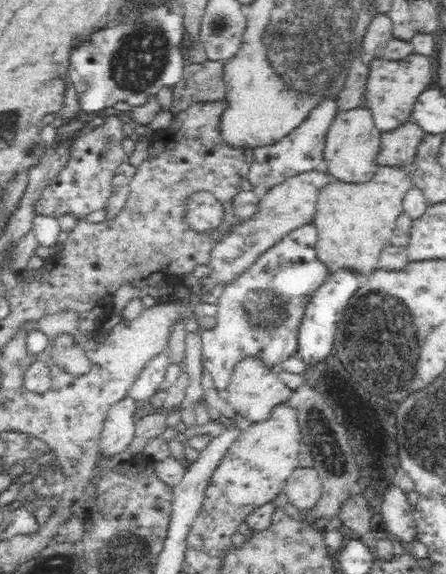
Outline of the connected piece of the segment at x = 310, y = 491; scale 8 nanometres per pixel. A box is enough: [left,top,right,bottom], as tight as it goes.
[283,467,320,509]

